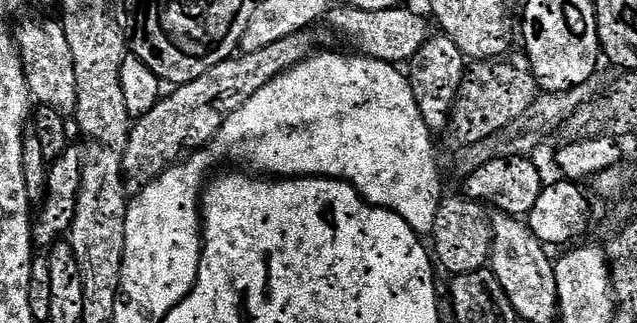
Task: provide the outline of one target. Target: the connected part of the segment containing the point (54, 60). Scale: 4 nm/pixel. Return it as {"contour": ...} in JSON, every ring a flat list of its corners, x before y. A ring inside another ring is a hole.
{"contour":[[26,20,16,32,18,51,22,53,22,65,26,71,26,81,30,87,30,95,46,108,55,108,58,112,73,113,78,107,78,83,76,82,76,62,72,58,72,50,68,46,68,38,64,34,61,23,54,20]]}

